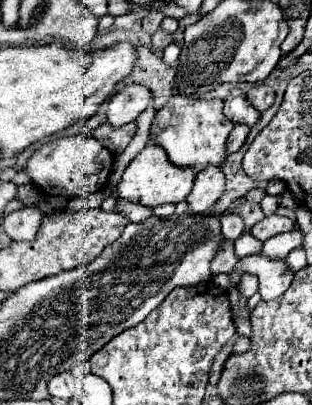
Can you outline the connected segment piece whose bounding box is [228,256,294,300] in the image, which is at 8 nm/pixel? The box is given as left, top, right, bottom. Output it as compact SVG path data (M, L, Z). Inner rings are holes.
M248 256L236 262L230 270L230 288L236 288L244 274L252 274L258 278L260 294L264 300L278 298L290 286L294 273L286 264L286 260L270 260L260 256Z

